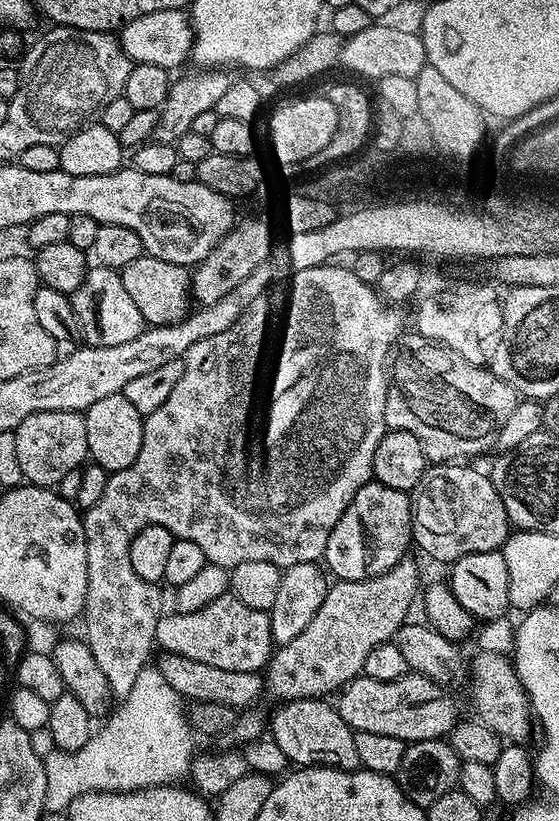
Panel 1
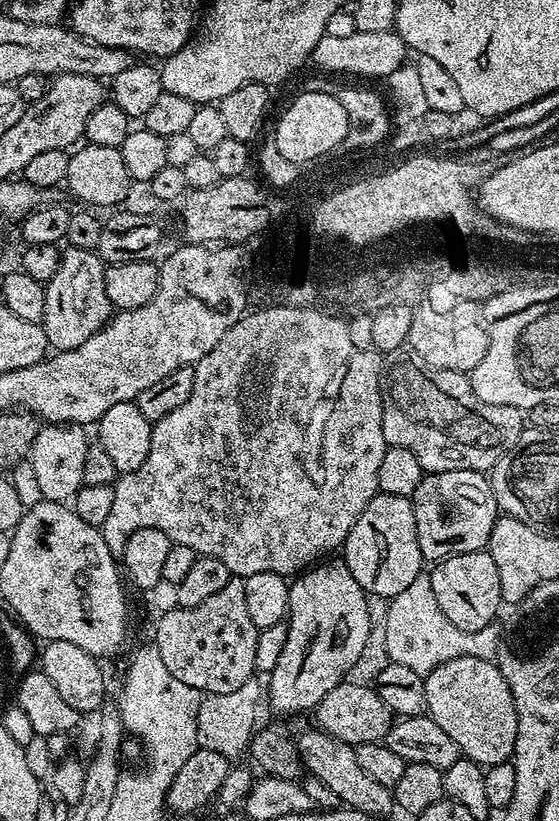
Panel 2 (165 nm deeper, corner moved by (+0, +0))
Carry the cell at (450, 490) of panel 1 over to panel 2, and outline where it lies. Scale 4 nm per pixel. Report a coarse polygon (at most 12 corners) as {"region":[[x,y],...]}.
{"region":[[485,473],[425,475],[410,499],[425,561],[487,549]]}

